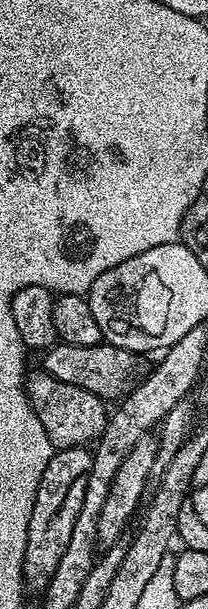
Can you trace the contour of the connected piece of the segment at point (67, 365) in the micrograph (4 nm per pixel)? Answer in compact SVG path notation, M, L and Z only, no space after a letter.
M60 342L43 351L42 369L50 376L62 380L66 384L74 384L78 388L86 388L86 392L94 392L105 400L119 400L136 385L140 370L139 353L101 344L99 346L71 346Z

